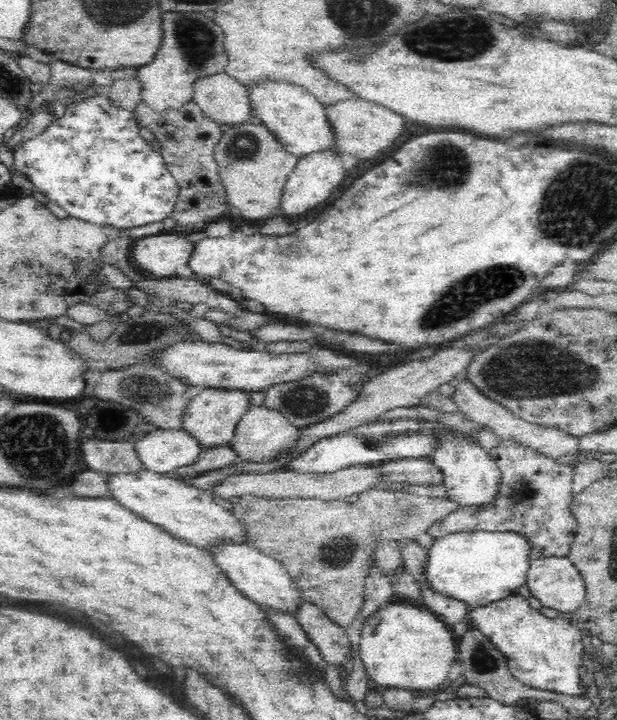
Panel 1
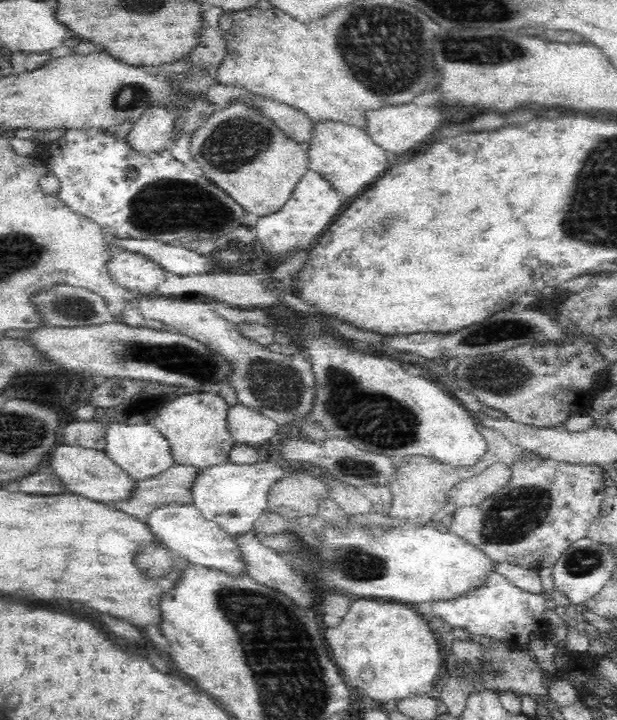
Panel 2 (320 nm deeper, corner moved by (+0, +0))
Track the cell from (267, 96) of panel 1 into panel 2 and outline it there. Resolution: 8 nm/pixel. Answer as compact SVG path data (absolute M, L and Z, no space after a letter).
M328 119L313 121L308 143L308 169L322 175L337 192L346 196L356 196L364 192L391 165L388 158L392 157L376 146L364 129L345 122Z

